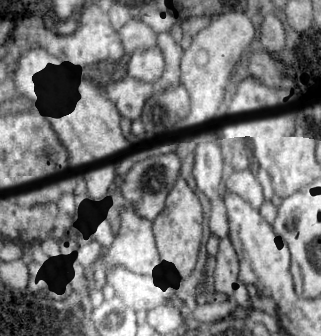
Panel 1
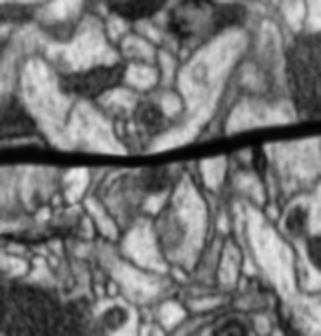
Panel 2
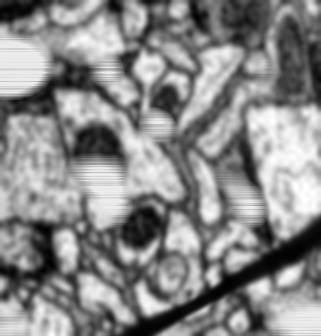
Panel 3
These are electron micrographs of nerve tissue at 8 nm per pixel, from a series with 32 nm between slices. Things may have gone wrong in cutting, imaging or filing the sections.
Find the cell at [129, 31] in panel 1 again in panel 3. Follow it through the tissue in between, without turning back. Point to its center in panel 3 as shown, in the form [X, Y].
[157, 38]

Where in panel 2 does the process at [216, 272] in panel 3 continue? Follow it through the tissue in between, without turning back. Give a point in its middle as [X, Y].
[223, 224]

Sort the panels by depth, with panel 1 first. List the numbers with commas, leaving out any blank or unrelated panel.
1, 2, 3

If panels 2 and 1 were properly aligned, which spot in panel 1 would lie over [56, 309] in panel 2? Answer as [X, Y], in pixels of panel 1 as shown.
[55, 321]

